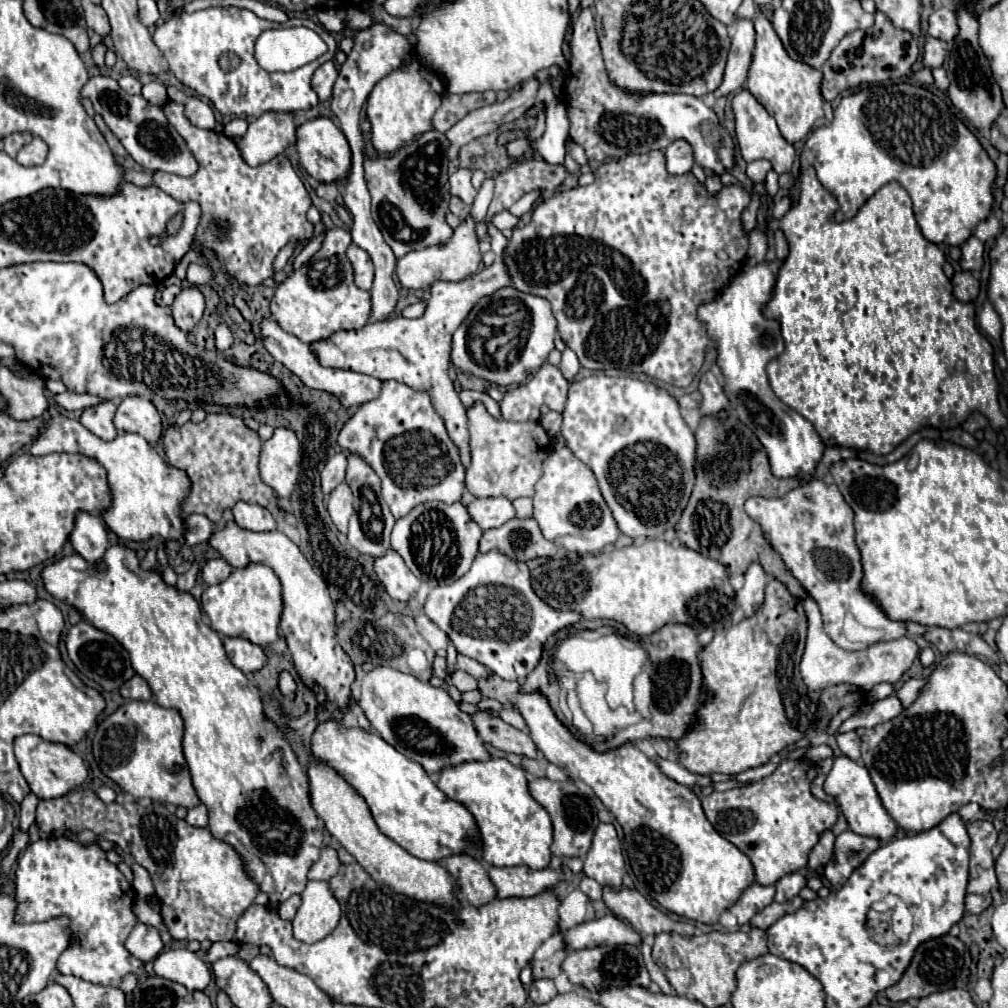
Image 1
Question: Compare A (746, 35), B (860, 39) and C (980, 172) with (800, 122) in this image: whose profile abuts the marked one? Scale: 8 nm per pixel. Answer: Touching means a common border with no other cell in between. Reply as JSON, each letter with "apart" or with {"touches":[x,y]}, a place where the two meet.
{"A":{"touches":[753,52]},"B":{"touches":[821,85]},"C":{"touches":[811,131]}}

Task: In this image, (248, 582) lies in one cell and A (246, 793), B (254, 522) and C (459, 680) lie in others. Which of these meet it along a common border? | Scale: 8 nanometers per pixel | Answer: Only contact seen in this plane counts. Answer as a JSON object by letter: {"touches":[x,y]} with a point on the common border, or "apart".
{"A":{"touches":[208,623]},"B":"apart","C":"apart"}

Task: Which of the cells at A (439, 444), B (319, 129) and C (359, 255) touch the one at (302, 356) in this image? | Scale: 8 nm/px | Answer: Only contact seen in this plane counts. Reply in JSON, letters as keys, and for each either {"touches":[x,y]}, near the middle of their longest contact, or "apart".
{"A":{"touches":[372,398]},"B":"apart","C":"apart"}

